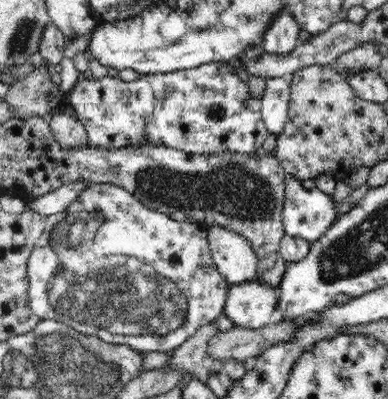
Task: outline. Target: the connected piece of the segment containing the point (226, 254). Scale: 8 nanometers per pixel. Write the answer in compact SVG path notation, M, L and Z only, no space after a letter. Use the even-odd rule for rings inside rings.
M220 226L206 228L216 268L230 287L257 280L257 258L242 235Z

